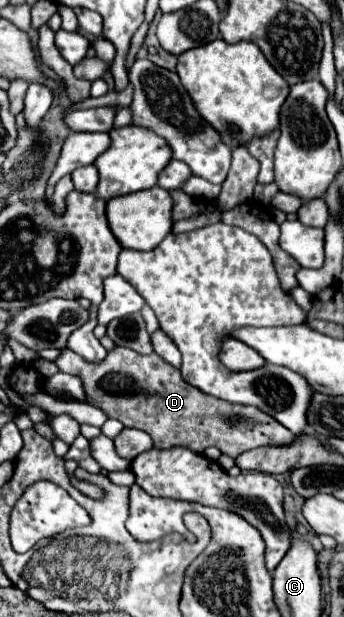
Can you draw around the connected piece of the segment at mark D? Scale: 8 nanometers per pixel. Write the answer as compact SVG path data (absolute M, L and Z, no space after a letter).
M116 346L102 362L88 362L72 350L64 348L56 360L60 372L78 376L82 380L86 402L102 408L108 418L120 420L126 428L140 428L150 434L154 448L168 446L192 446L196 452L204 452L208 446L216 446L226 456L240 456L246 450L260 446L288 446L296 436L264 414L256 406L230 404L220 398L212 398L184 382L180 370L168 366L158 354L140 356L134 350Z

